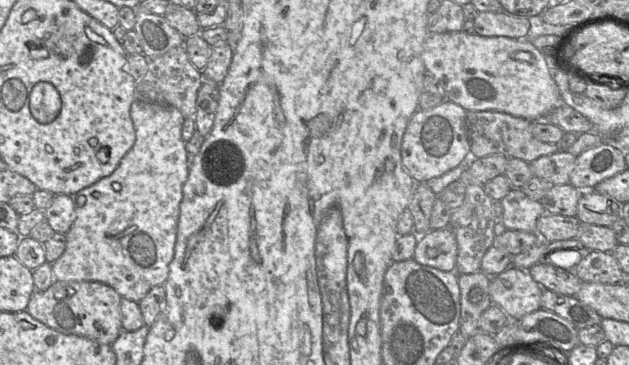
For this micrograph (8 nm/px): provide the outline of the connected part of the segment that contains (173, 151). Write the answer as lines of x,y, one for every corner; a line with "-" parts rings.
135,100
130,110
131,119
135,128
136,141
131,150
123,157
114,172
96,183
80,190
74,197
75,220
70,229
65,233
66,247
63,254
51,263
52,272
56,281
98,281
115,289
121,297
139,302
149,290
157,285
164,285
169,273
169,264
174,257
174,249
177,235
180,203
183,195
183,185
188,178
189,158
182,139
182,126
185,118
174,107

